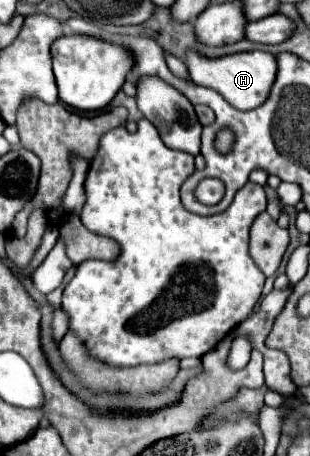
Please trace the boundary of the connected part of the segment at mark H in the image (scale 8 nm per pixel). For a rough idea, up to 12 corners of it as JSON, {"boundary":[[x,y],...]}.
{"boundary":[[189,49],[197,85],[241,111],[267,99],[277,73],[267,51],[205,57]]}

